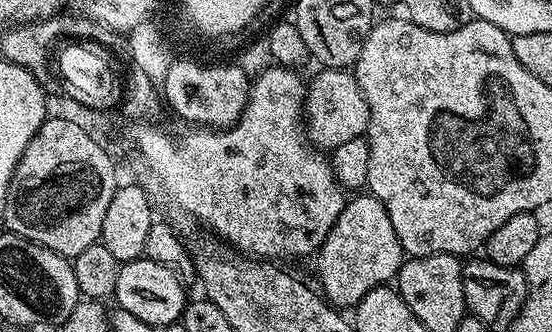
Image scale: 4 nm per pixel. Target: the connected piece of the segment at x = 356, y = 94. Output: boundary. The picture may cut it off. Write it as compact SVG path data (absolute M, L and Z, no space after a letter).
M323 68L315 79L310 79L307 87L307 101L305 103L305 129L312 146L323 152L330 152L337 148L337 144L345 144L354 138L362 138L367 133L369 124L369 104L357 84L354 73L347 68Z

